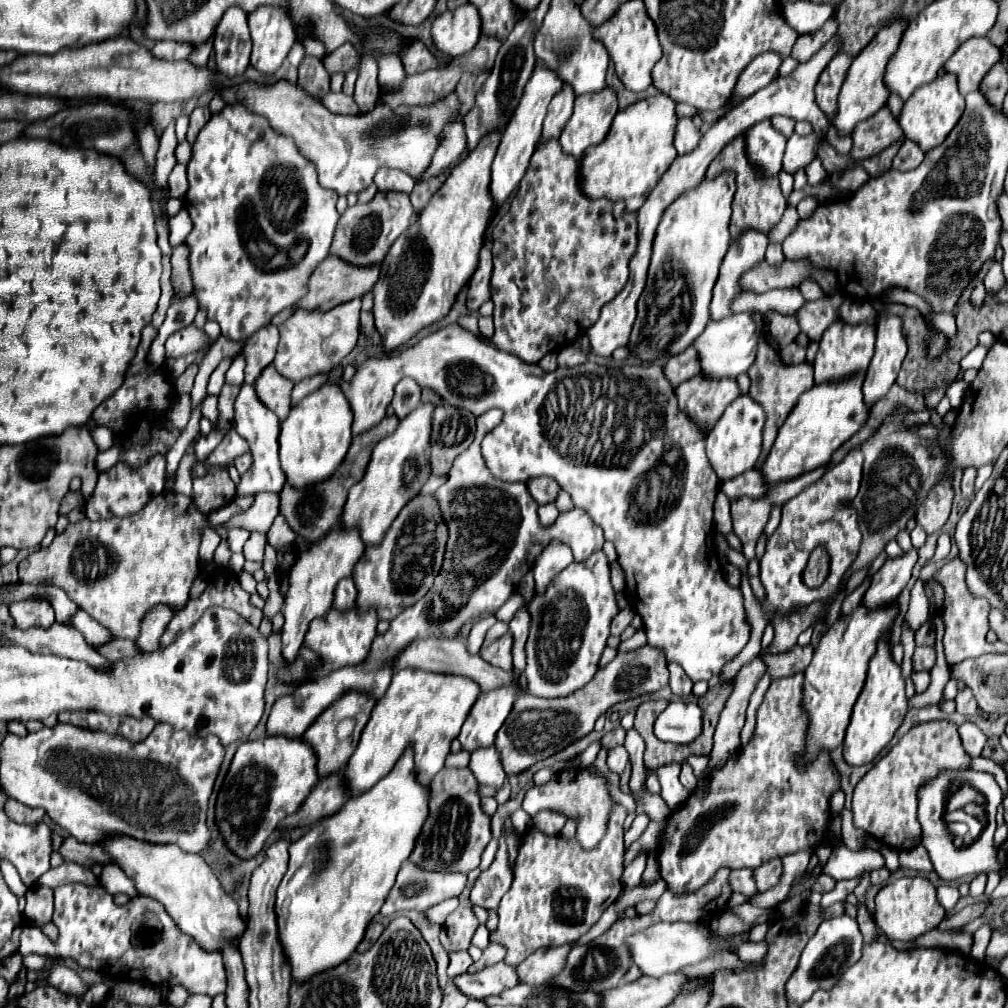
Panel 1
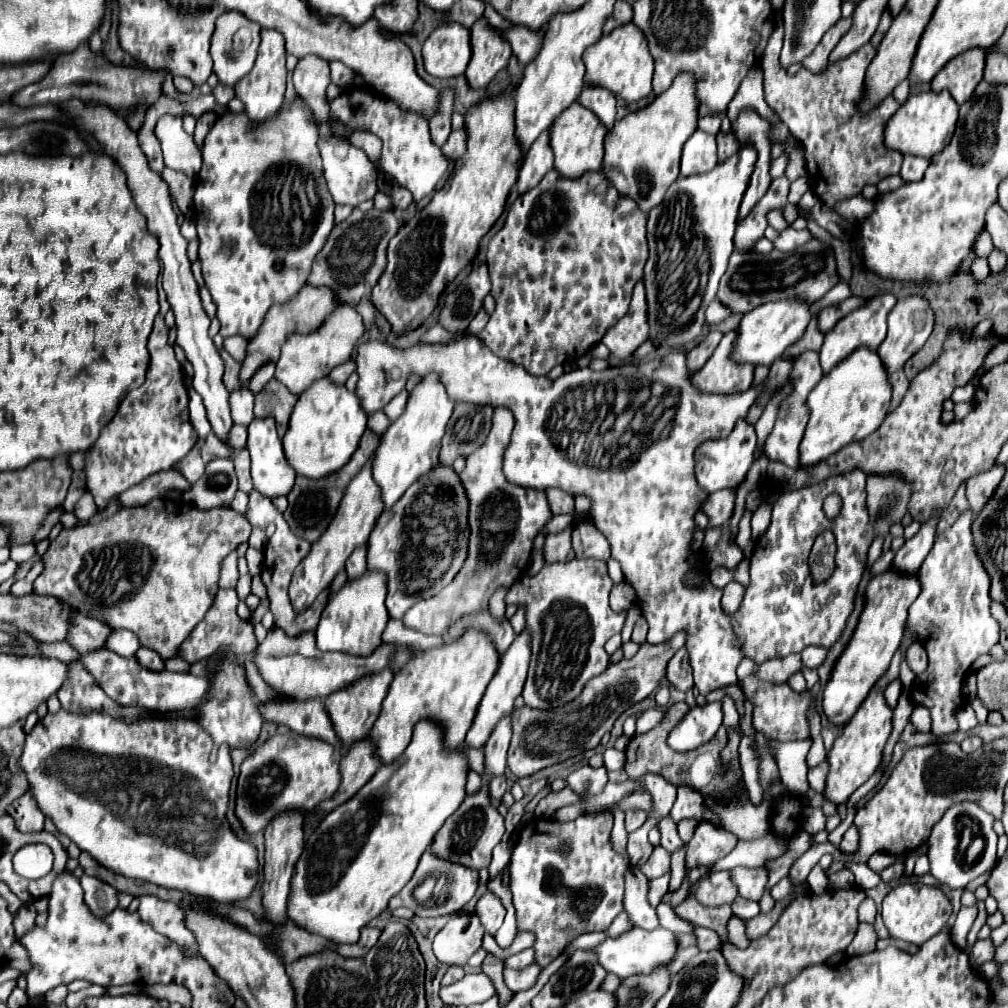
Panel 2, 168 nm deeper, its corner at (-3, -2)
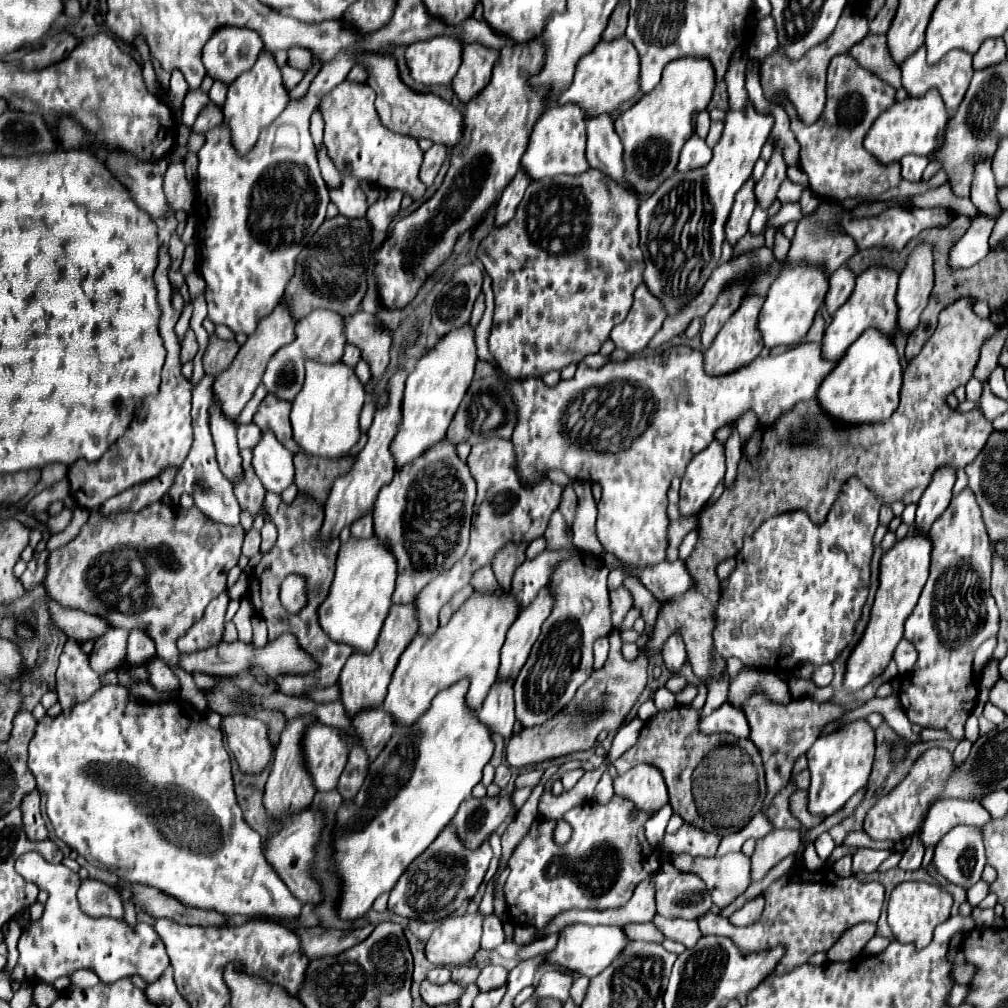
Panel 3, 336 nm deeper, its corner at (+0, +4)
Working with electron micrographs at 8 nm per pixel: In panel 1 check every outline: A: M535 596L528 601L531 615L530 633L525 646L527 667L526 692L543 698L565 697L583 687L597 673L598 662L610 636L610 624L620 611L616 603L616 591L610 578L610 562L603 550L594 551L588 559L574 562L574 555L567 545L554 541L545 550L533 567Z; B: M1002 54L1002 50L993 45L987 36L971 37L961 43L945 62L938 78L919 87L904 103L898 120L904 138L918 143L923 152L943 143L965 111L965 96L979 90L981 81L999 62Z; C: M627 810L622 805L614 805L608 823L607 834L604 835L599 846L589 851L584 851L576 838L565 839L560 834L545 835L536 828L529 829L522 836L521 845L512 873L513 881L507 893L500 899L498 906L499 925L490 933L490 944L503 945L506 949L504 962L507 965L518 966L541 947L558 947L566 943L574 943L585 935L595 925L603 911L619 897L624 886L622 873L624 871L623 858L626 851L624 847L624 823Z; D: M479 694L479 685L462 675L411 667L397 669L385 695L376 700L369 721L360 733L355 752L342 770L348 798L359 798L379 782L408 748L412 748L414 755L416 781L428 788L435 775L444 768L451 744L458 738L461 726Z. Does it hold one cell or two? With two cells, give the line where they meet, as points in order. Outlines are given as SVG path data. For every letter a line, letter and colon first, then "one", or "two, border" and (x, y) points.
A: two, border (574, 562), (571, 562), (564, 568), (550, 582), (543, 593), (536, 594)
B: two, border (943, 71), (950, 71), (956, 76), (958, 90), (964, 96)
C: one
D: one

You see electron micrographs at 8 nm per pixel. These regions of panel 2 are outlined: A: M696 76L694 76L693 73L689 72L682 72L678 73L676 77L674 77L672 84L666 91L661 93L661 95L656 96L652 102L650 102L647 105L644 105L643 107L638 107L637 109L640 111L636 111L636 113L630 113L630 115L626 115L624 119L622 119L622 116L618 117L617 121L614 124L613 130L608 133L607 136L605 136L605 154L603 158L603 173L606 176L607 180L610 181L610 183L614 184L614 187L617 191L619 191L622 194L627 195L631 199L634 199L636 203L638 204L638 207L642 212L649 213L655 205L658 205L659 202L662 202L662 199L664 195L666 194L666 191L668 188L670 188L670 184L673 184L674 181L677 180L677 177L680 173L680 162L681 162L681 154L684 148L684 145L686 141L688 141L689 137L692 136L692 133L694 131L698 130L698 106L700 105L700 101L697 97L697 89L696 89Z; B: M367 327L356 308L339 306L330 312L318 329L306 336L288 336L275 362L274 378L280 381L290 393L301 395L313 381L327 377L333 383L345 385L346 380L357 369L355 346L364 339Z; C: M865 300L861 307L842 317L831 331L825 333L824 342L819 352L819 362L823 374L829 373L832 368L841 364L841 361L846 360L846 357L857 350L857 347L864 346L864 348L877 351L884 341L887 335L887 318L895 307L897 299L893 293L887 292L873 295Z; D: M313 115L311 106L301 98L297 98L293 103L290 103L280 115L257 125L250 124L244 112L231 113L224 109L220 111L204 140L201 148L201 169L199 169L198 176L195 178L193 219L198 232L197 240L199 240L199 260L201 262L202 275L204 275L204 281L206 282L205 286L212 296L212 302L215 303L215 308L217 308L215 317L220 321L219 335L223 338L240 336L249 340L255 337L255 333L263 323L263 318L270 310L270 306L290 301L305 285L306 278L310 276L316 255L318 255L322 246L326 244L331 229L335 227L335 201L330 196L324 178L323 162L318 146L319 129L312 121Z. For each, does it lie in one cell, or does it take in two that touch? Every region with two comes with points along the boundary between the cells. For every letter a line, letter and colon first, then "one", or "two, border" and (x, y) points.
A: one
B: two, border (353, 357), (351, 356), (336, 366), (326, 376)
C: one
D: one

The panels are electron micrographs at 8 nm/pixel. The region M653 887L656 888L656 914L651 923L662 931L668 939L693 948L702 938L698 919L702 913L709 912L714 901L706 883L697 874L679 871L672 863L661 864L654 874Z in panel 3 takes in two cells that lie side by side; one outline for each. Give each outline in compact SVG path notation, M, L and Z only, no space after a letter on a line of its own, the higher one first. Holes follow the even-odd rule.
M672 863L661 864L654 874L656 914L666 919L698 920L714 901L706 883L697 874L679 871Z
M658 914L650 921L668 939L681 943L686 948L693 948L697 941L702 938L698 920L666 919Z

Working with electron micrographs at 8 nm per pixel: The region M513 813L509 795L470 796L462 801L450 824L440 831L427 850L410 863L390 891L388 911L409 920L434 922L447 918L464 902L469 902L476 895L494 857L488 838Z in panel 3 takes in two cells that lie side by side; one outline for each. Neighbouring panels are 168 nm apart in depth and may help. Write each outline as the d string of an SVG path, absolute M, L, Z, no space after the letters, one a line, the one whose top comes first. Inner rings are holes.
M486 794L483 798L470 796L462 801L450 824L464 847L475 850L482 847L505 818L513 813L514 807L509 795L487 797Z
M448 824L403 872L395 887L390 891L389 912L407 919L434 922L452 915L464 902L469 902L482 884L483 876L494 857L489 840L482 847L469 850L458 839L452 824Z

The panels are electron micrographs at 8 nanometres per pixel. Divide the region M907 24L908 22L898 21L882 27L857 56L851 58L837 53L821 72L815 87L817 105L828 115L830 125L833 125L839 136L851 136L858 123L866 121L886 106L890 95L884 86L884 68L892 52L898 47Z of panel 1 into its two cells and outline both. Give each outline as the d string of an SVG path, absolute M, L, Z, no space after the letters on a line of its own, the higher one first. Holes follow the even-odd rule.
M898 21L891 23L890 26L882 27L873 40L853 58L836 100L835 116L829 121L839 136L851 136L858 123L866 121L875 115L881 107L886 106L887 98L890 95L884 86L884 68L886 68L892 52L898 47L907 24L908 22Z
M836 54L821 72L815 87L817 105L828 115L828 120L835 116L836 100L841 90L841 84L846 72L853 62L849 55Z

